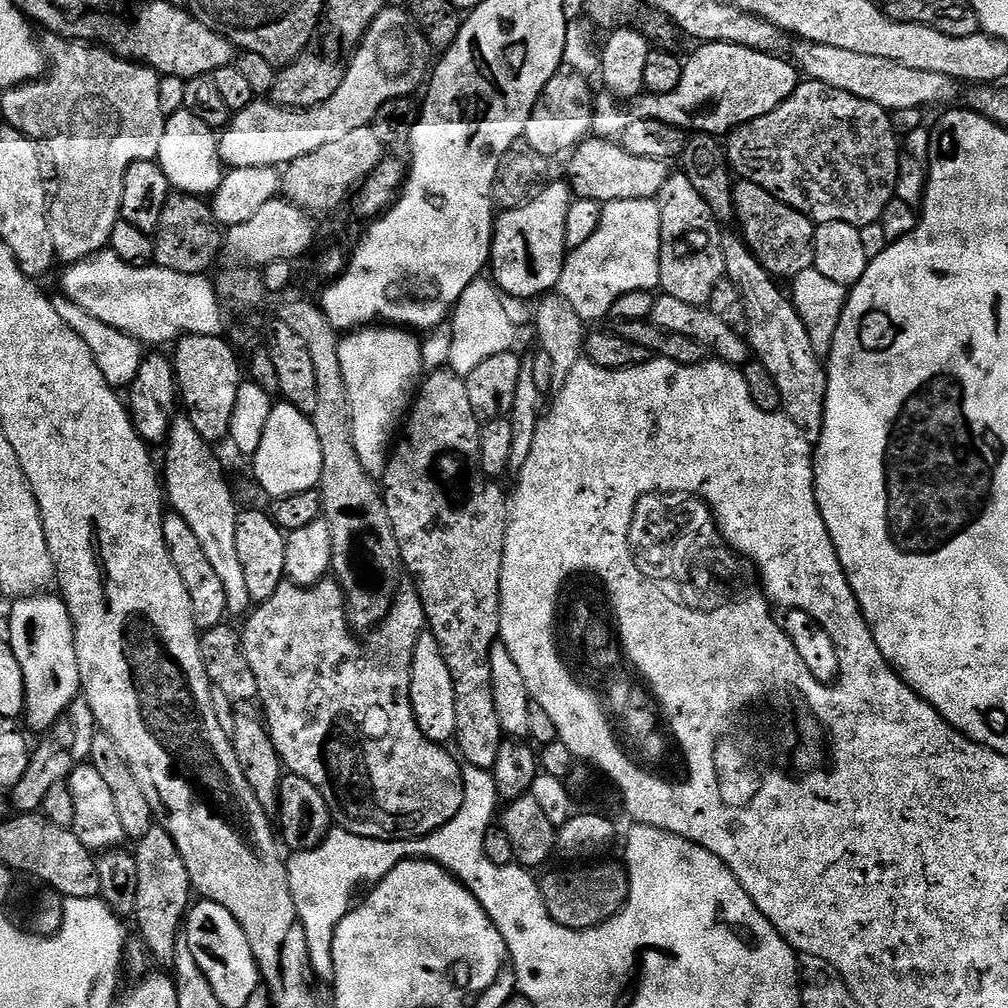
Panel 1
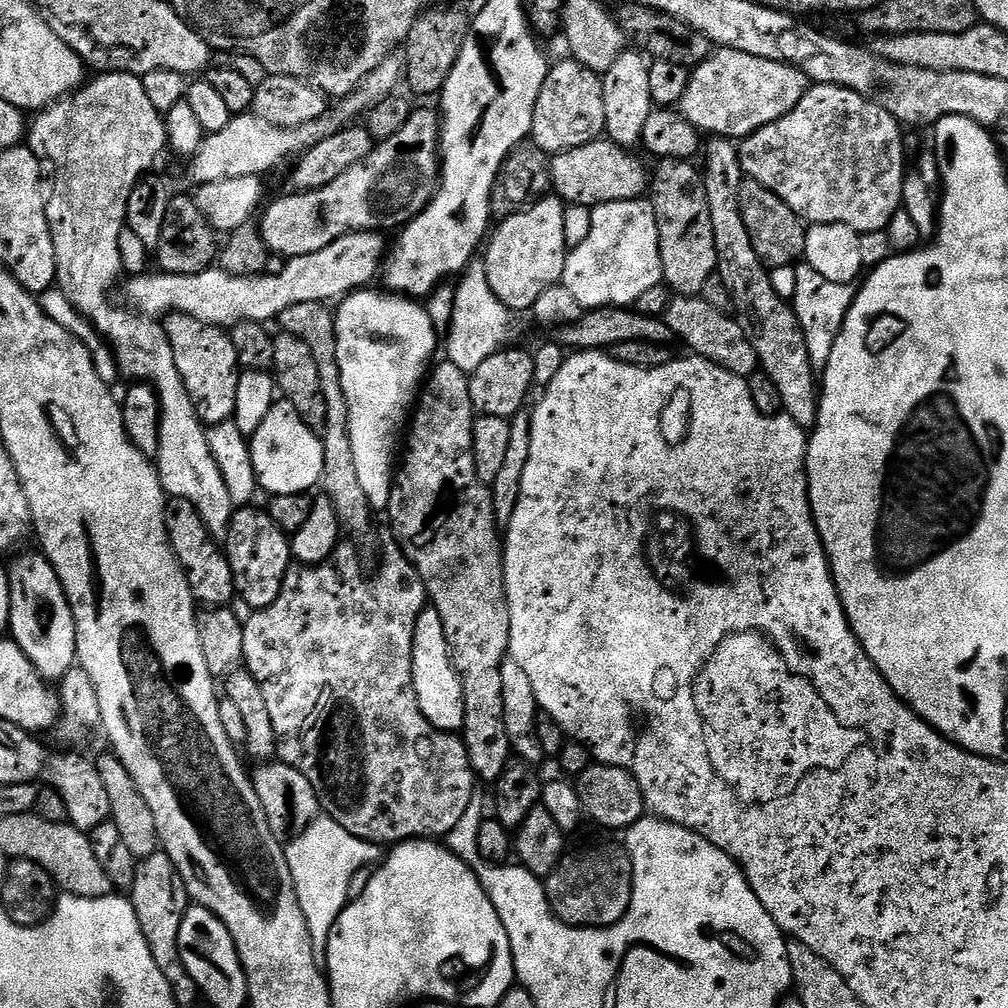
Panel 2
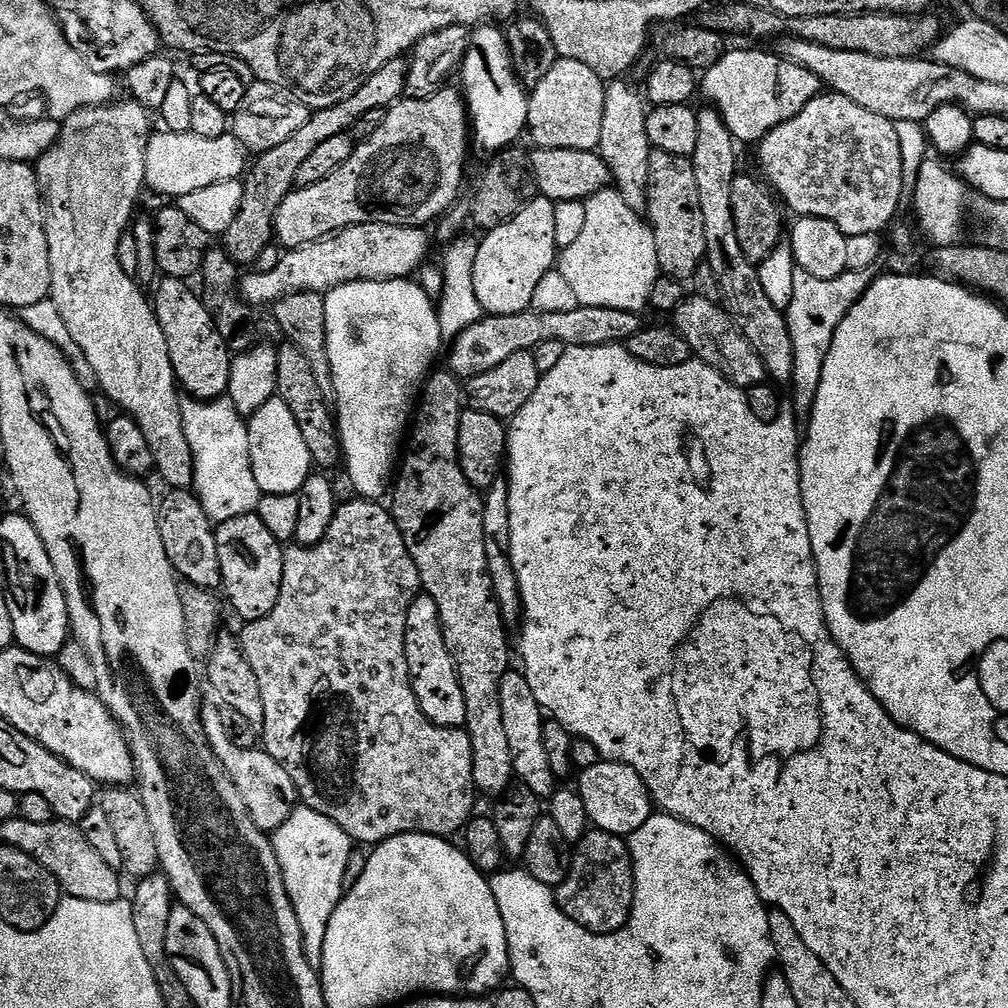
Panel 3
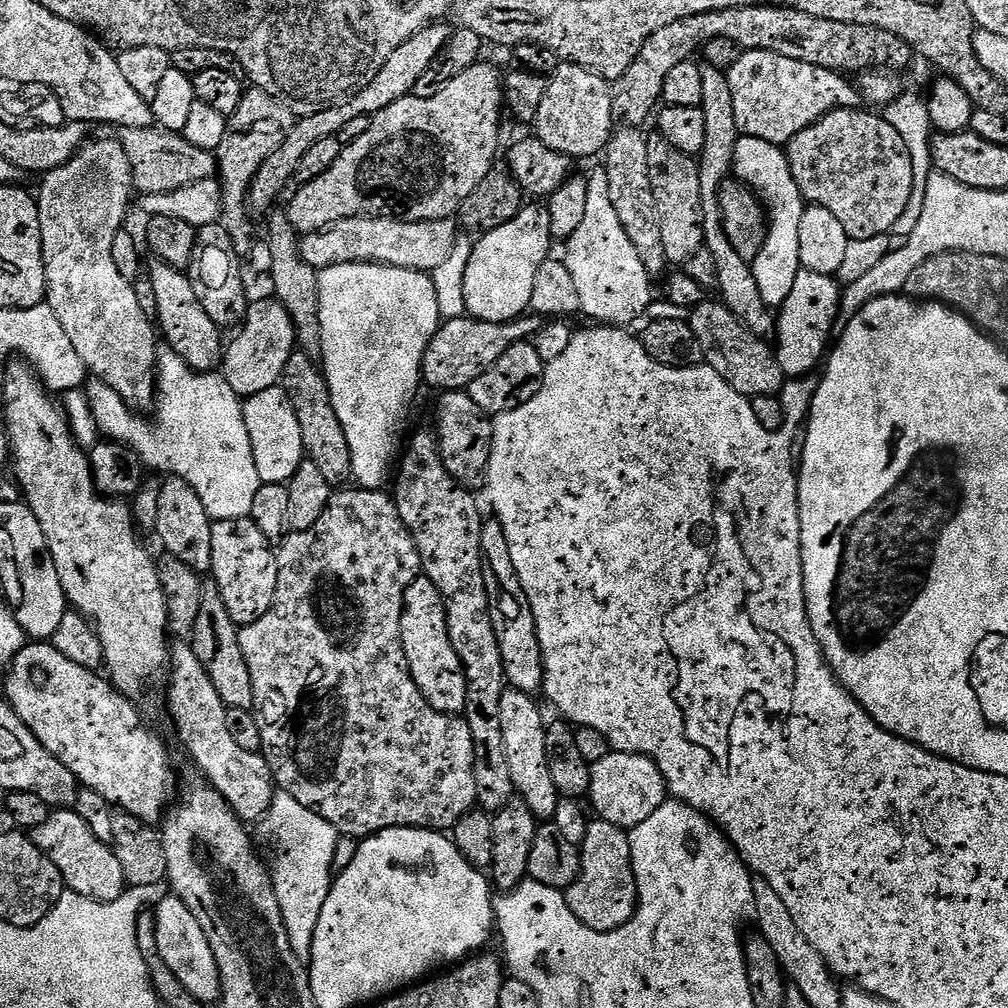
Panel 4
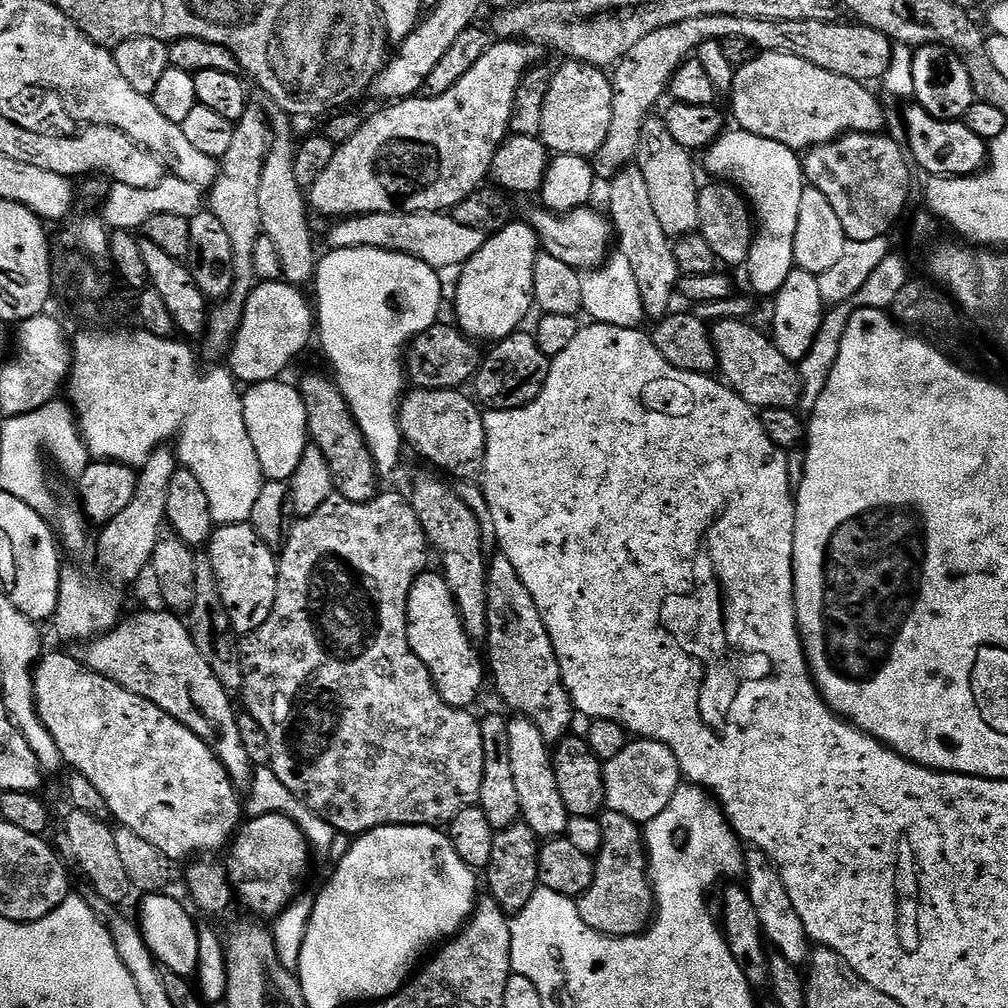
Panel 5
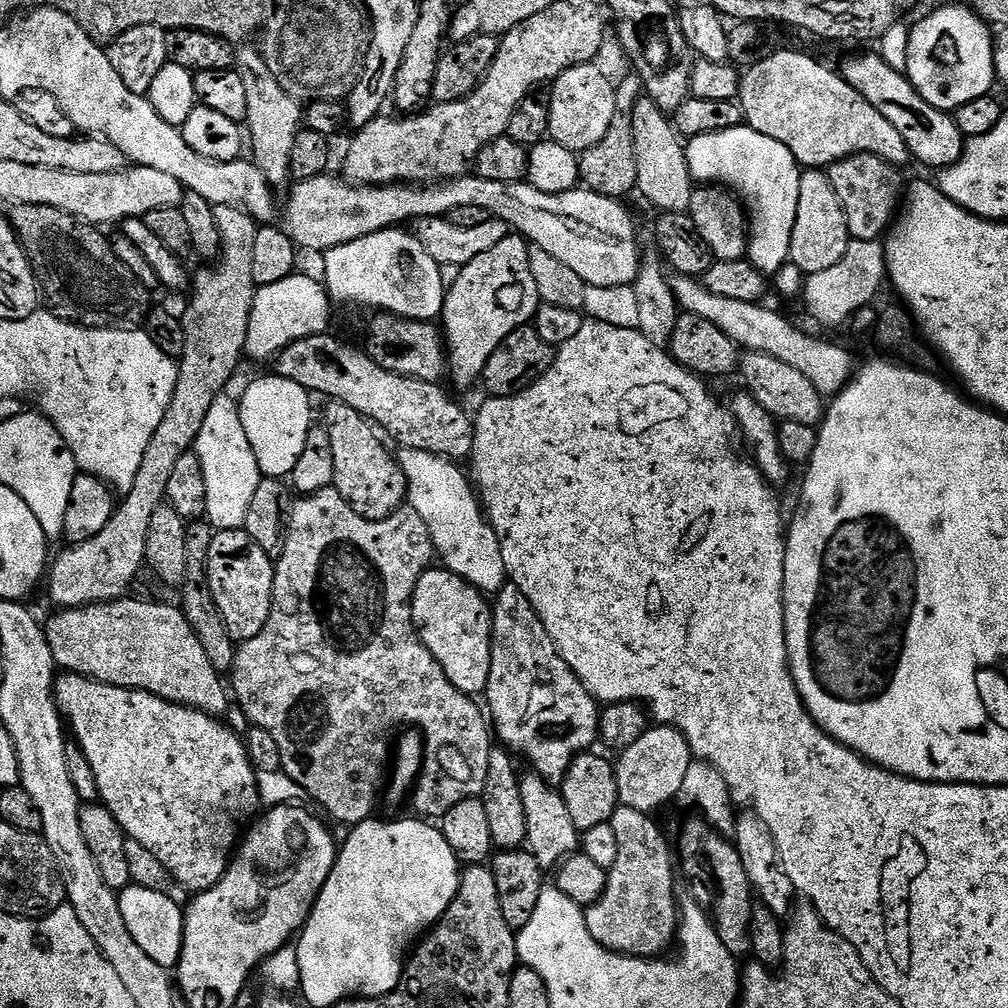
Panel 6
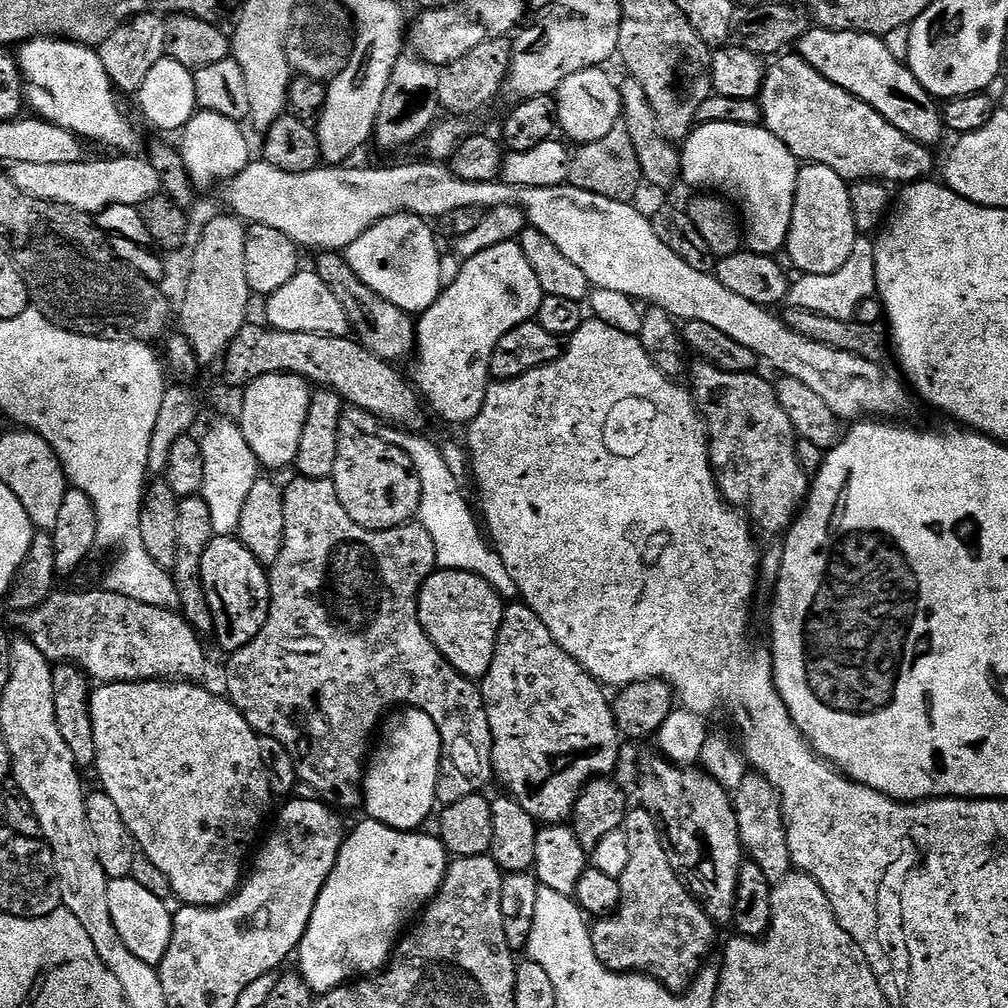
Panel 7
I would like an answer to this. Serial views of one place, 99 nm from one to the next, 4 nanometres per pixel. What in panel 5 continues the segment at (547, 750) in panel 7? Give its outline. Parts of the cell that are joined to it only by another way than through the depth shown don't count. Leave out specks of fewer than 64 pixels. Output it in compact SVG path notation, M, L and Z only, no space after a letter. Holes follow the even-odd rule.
M496 554L488 560L488 634L486 637L486 645L488 644L488 656L486 652L486 664L490 669L490 680L496 683L496 692L509 704L513 709L513 713L526 717L530 722L534 722L534 726L538 726L538 730L542 730L544 739L549 742L560 740L569 735L572 724L572 716L574 717L574 709L572 707L572 699L568 697L568 691L564 688L564 679L560 673L560 663L556 657L554 646L550 642L550 634L546 630L546 626L542 622L542 618L538 614L538 606L534 606L534 598L530 598L530 590L526 590L526 586L522 586L522 578L518 578L518 570L514 570L514 566L510 562L510 558L506 558L503 554Z

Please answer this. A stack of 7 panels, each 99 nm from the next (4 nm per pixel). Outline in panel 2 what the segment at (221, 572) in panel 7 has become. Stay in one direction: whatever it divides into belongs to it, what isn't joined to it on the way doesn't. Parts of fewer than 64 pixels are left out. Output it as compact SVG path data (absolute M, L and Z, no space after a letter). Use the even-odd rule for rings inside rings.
M240 506L233 511L232 519L227 521L228 528L228 552L226 548L226 559L232 569L232 582L235 591L249 604L249 609L259 610L269 608L276 601L278 594L284 585L284 575L290 570L290 540L272 519L269 518L267 511L260 512L253 506Z

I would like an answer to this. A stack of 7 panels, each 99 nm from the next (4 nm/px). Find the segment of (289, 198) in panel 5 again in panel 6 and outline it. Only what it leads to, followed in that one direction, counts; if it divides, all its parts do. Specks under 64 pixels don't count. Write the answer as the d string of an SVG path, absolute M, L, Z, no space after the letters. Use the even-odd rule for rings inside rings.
M241 51L238 64L247 73L244 76L246 106L248 107L246 132L250 137L251 159L260 167L269 185L276 186L276 184L284 183L287 185L290 180L290 154L294 151L294 138L302 130L302 104L291 97L279 82L271 79L268 63L259 51ZM250 135L252 135L252 140Z

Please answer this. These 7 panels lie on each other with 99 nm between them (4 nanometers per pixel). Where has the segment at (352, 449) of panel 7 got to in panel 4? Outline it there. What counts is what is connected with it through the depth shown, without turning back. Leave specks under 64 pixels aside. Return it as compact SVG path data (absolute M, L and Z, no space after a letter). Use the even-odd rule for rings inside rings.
M302 351L293 352L290 362L286 362L282 387L284 393L292 399L294 412L301 426L307 459L312 460L314 466L318 466L318 470L322 470L326 482L330 482L333 486L343 485L345 483L343 480L351 472L353 475L354 461L350 454L350 446L346 442L346 434L338 422L338 414L332 405L332 392L328 389L328 383L324 381L321 365Z

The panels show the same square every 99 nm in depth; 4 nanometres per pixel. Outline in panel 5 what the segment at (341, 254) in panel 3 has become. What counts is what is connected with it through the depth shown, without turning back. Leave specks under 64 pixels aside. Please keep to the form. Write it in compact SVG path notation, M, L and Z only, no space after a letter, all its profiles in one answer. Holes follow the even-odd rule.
M371 212L365 216L349 216L339 219L328 232L329 249L333 248L381 248L401 252L419 260L425 260L431 268L464 265L478 250L482 250L485 233L470 226L462 226L452 215L442 212Z

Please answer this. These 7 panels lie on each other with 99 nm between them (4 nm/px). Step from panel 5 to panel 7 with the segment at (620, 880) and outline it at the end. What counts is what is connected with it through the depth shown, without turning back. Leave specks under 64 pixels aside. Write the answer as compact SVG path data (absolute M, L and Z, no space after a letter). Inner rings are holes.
M643 806L633 807L624 820L623 829L630 842L630 862L620 875L620 904L616 911L591 925L594 954L598 962L612 972L635 972L648 976L651 980L657 980L663 988L683 994L701 968L705 967L707 960L704 959L716 944L717 925L704 913L704 907L670 866L666 841L656 817Z

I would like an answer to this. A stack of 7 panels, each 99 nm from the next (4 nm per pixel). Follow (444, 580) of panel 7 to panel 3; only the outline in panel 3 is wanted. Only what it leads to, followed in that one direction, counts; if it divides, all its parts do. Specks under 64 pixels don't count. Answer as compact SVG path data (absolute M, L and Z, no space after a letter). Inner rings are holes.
M417 594L412 600L412 605L406 614L406 658L408 659L408 672L412 675L412 689L418 698L418 706L430 722L434 722L440 728L464 728L466 722L466 698L462 694L460 679L456 673L454 662L446 650L444 635L440 629L440 619L438 618L438 606L434 606L434 598L426 594Z

